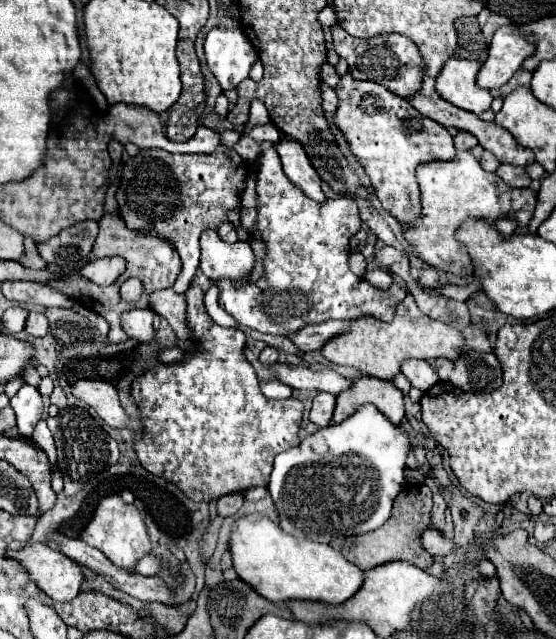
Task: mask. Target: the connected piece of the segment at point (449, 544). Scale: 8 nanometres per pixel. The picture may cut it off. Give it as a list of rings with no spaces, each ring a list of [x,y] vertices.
[[[426,529],[426,531],[422,531],[420,539],[422,539],[422,547],[424,547],[430,555],[440,555],[440,557],[444,557],[444,555],[452,553],[454,547],[456,547],[454,541],[450,541],[450,539],[444,537],[442,533],[438,533],[436,529]]]

